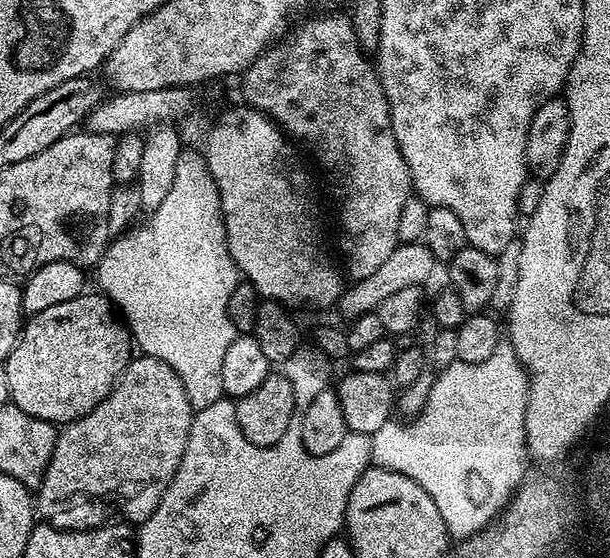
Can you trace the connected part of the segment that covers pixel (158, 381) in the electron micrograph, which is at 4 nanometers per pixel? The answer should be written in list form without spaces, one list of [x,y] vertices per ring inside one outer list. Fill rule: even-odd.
[[[134,357],[113,391],[91,413],[74,422],[66,422],[58,429],[55,452],[51,456],[51,464],[47,464],[43,484],[39,488],[45,503],[53,502],[53,498],[71,497],[75,493],[113,496],[118,493],[125,478],[157,478],[157,482],[170,482],[183,460],[194,413],[193,406],[187,400],[183,380],[179,380],[171,364],[158,358]]]

